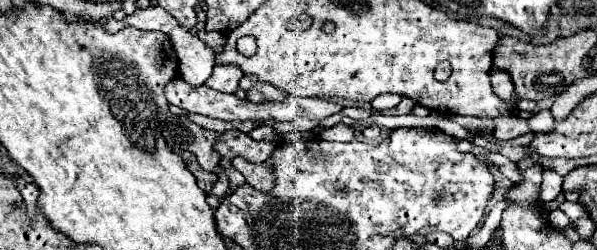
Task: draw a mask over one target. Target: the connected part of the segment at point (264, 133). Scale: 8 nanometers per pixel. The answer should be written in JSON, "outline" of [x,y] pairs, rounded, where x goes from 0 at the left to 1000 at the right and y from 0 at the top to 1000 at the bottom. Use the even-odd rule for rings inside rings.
{"outline":[[[439,500],[424,516],[417,544],[429,564],[464,568],[467,532],[461,532],[456,508]]]}

